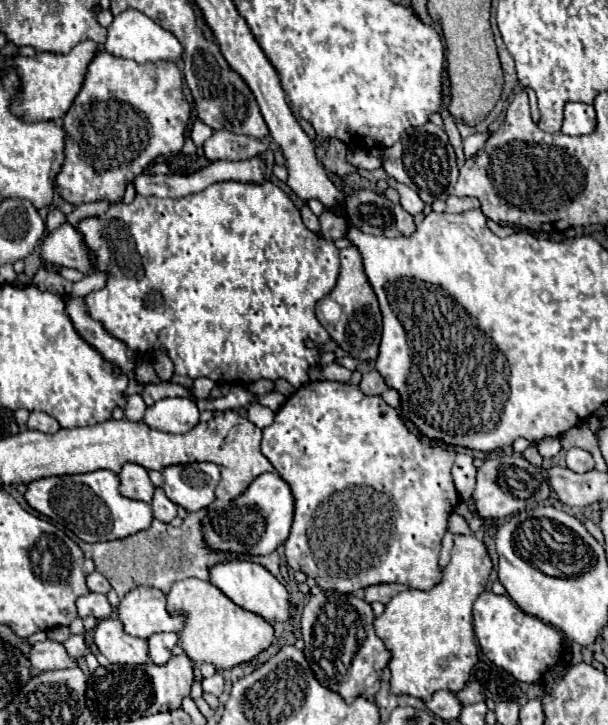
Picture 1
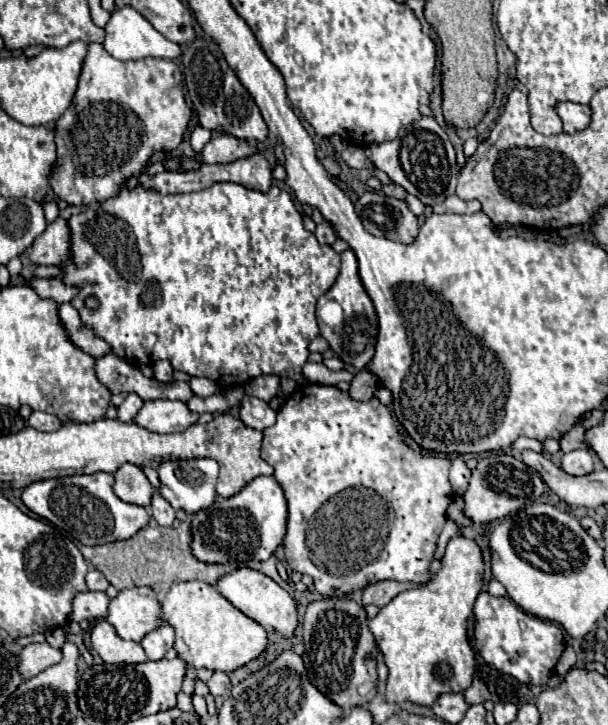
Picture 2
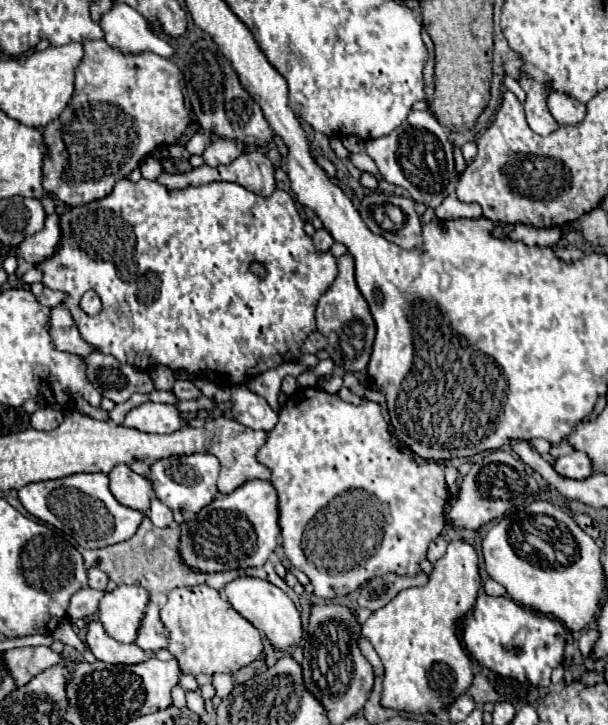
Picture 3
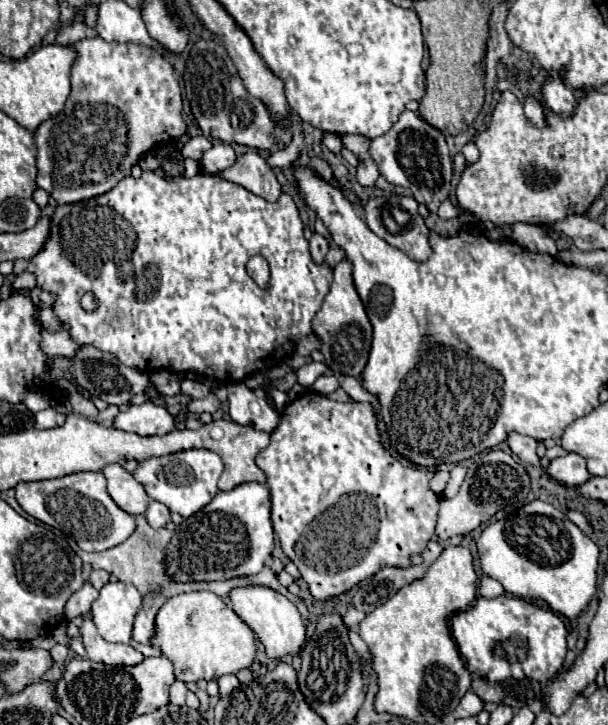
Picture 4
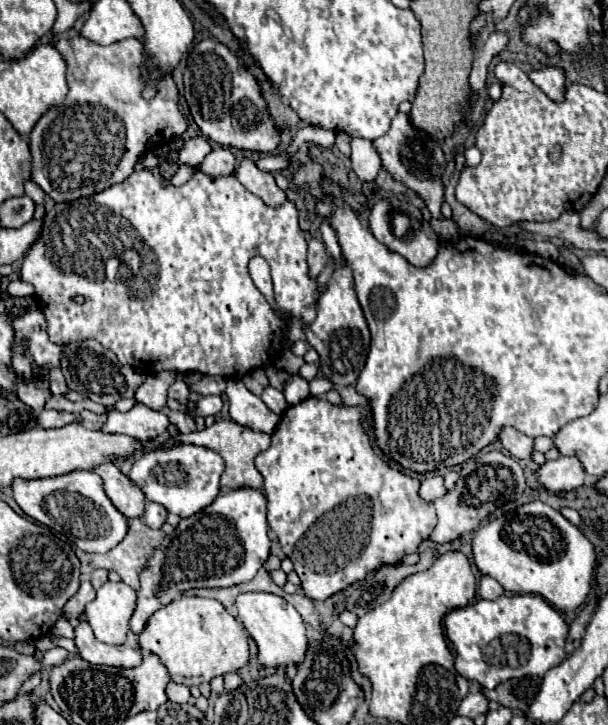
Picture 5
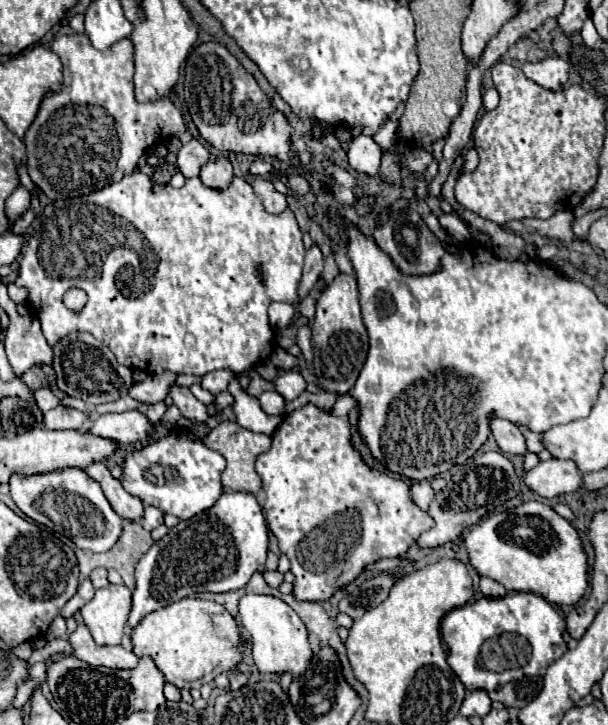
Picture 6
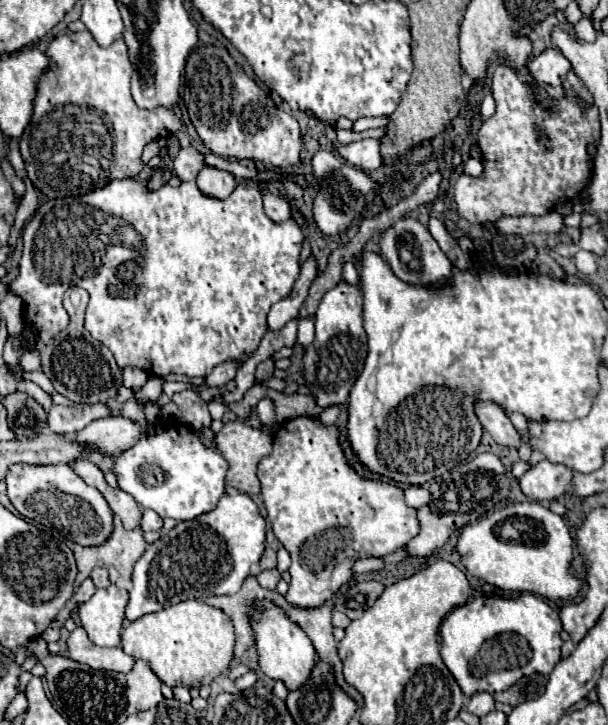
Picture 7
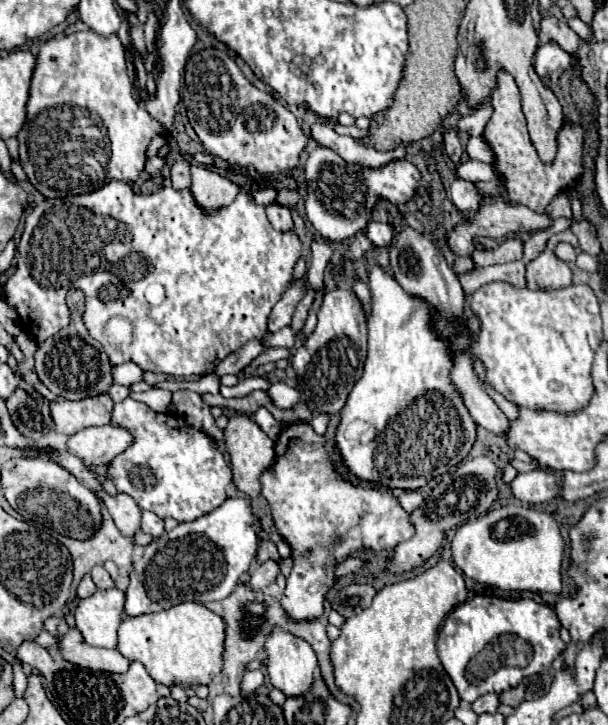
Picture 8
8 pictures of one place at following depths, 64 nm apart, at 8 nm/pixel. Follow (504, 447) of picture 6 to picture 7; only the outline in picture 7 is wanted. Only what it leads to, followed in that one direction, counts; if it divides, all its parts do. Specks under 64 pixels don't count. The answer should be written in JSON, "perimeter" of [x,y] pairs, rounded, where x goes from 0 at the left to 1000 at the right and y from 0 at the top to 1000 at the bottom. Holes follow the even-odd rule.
{"perimeter":[[[786,554],[783,560],[783,571],[796,588],[799,596],[809,599],[809,604],[832,618],[855,618],[855,599],[849,596],[849,590],[842,588],[839,577],[829,571],[829,566],[822,566],[816,557],[806,554]]]}

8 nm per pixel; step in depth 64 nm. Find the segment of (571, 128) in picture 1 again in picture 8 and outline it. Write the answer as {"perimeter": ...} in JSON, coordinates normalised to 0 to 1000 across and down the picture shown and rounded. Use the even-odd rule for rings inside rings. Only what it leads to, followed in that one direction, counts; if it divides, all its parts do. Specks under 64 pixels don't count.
{"perimeter":[[[908,58],[891,61],[878,77],[882,102],[908,113],[914,113],[924,105],[924,99],[931,99],[938,91],[941,91],[941,77]]]}

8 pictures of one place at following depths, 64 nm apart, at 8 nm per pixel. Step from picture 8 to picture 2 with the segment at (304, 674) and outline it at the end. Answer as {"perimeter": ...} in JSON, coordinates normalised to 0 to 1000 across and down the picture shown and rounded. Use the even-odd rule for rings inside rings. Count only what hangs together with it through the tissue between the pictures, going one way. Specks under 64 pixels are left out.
{"perimeter":[[[398,781],[398,783],[388,783],[378,792],[368,792],[368,797],[362,797],[355,803],[355,811],[372,828],[378,828],[391,841],[398,841],[405,850],[411,850],[414,855],[421,855],[434,866],[454,866],[464,877],[484,874],[487,861],[490,861],[487,830],[480,828],[480,822],[464,808],[457,808],[438,792],[431,792],[424,786],[414,786],[408,781]]]}

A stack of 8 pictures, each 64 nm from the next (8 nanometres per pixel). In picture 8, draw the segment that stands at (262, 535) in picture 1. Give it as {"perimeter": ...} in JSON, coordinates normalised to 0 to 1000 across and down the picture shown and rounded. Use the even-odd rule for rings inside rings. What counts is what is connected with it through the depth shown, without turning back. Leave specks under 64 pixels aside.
{"perimeter":[[[372,687],[368,695],[362,695],[352,706],[336,709],[316,720],[299,720],[286,731],[273,734],[260,745],[247,748],[237,756],[237,764],[230,772],[220,775],[220,783],[214,789],[214,808],[207,814],[207,850],[230,850],[247,844],[263,844],[273,839],[283,839],[299,830],[345,830],[345,828],[365,828],[378,822],[398,792],[408,789],[414,772],[424,761],[428,748],[428,717],[414,703],[414,695],[408,687]]]}

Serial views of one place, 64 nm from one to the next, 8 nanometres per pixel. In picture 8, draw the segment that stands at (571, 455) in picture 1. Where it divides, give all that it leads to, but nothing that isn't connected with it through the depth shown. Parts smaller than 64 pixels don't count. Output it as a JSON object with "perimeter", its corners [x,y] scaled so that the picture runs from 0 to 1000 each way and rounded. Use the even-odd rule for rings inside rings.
{"perimeter":[[[885,646],[885,648],[865,651],[865,654],[852,654],[842,662],[845,684],[862,695],[891,695],[891,692],[905,692],[908,687],[918,687],[928,651],[911,648],[911,646],[905,646],[905,648],[908,651]]]}

